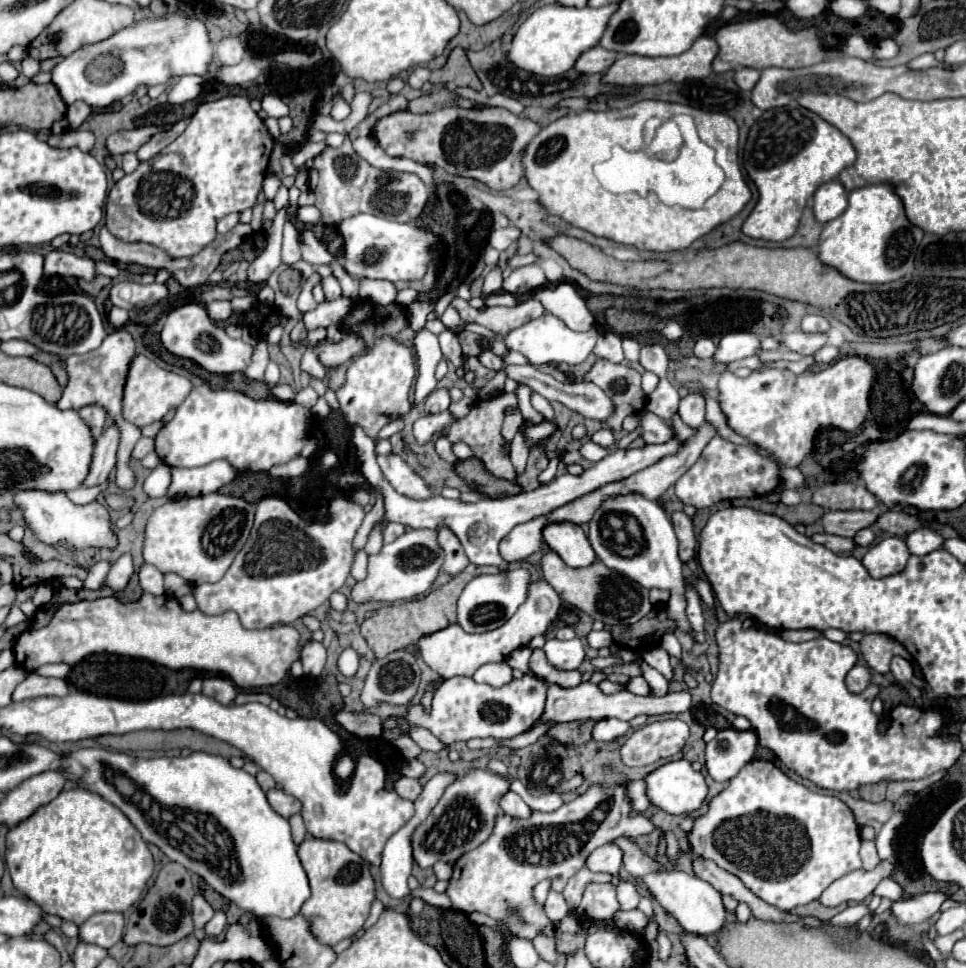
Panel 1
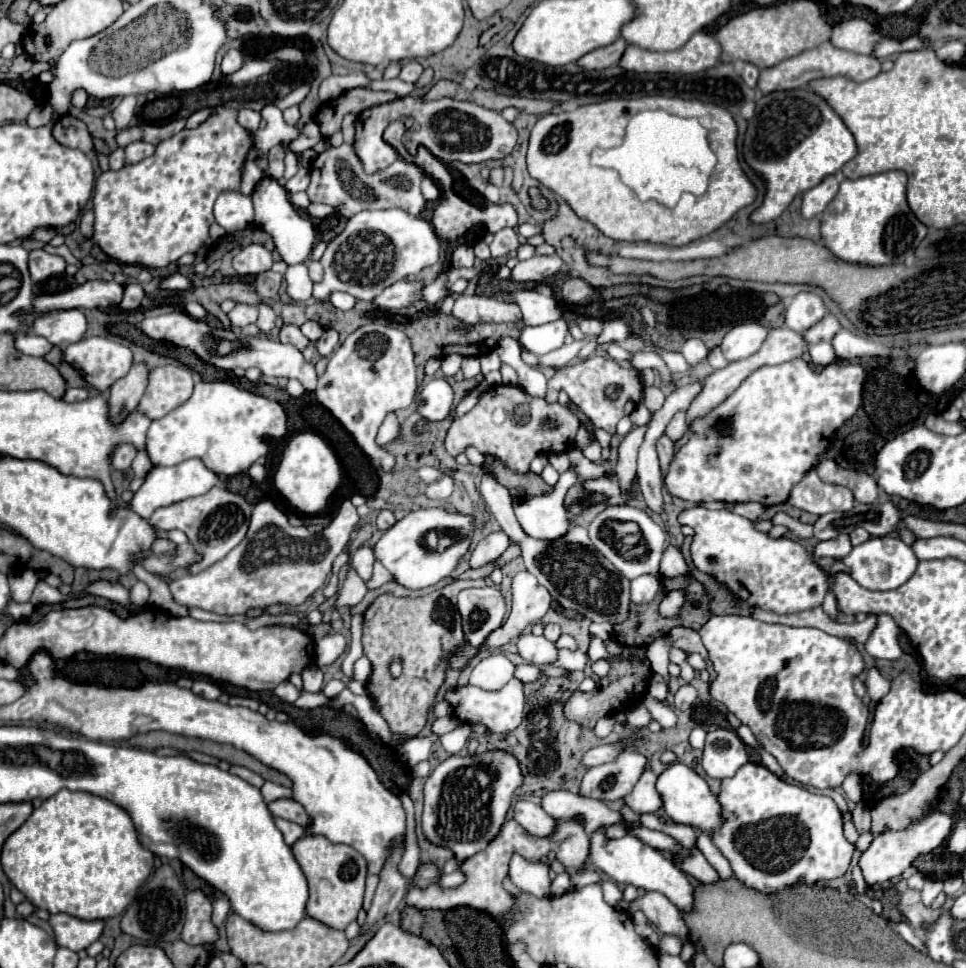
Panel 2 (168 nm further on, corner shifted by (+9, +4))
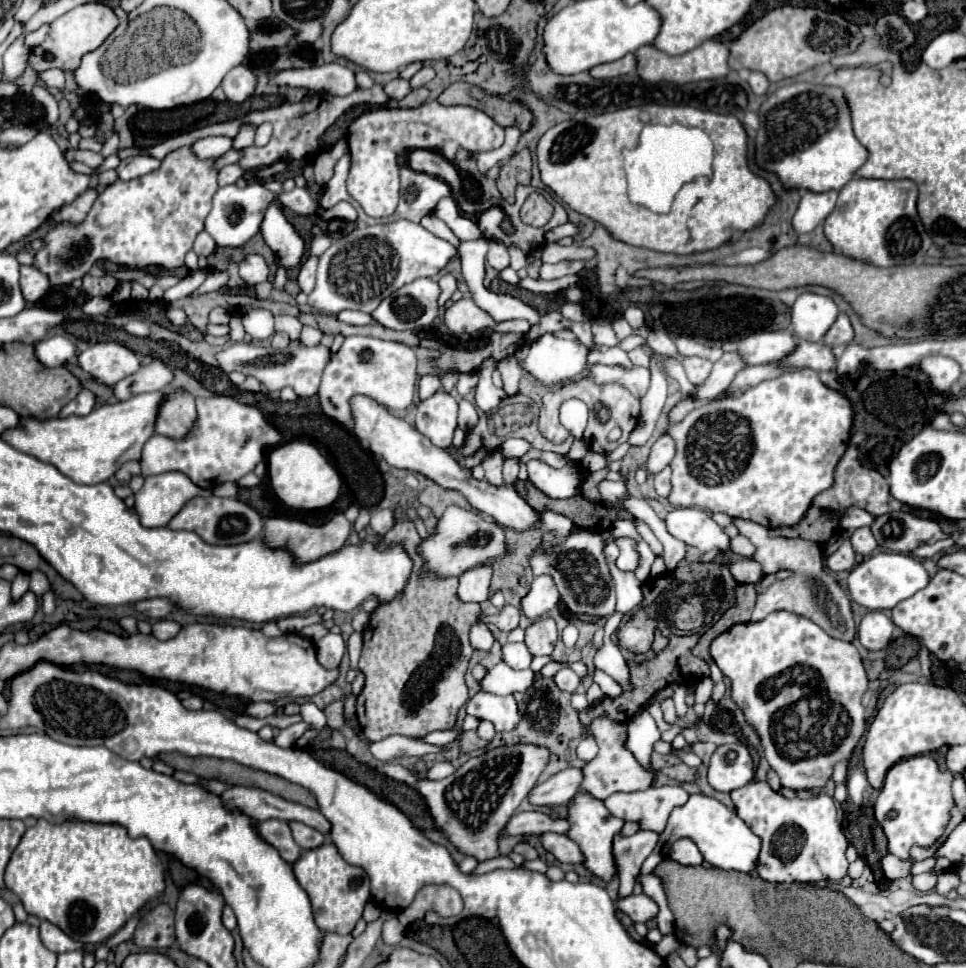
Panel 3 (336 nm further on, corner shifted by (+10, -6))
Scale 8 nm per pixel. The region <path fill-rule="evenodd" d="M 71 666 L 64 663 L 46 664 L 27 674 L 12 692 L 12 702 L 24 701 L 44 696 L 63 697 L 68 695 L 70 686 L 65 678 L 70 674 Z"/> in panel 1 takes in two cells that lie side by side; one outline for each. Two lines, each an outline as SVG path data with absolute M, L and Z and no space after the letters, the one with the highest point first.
M64 663L46 664L35 669L35 674L48 678L66 678L70 674L71 666Z
M31 672L12 692L12 702L44 696L63 697L68 695L70 686L65 678L48 678Z

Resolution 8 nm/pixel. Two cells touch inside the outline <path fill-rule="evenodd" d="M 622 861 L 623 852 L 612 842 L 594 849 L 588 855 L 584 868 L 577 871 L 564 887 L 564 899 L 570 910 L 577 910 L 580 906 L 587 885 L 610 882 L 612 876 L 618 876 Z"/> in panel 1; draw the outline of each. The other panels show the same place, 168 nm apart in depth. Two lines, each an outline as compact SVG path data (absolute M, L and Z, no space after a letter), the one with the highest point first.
M605 843L594 849L588 855L585 867L591 872L604 872L609 873L610 876L618 876L618 872L623 866L623 852L618 845L614 843Z
M587 867L580 869L574 876L570 878L566 887L564 887L563 895L570 910L577 910L580 906L581 898L587 885L590 883L606 883L612 880L609 873L591 872Z

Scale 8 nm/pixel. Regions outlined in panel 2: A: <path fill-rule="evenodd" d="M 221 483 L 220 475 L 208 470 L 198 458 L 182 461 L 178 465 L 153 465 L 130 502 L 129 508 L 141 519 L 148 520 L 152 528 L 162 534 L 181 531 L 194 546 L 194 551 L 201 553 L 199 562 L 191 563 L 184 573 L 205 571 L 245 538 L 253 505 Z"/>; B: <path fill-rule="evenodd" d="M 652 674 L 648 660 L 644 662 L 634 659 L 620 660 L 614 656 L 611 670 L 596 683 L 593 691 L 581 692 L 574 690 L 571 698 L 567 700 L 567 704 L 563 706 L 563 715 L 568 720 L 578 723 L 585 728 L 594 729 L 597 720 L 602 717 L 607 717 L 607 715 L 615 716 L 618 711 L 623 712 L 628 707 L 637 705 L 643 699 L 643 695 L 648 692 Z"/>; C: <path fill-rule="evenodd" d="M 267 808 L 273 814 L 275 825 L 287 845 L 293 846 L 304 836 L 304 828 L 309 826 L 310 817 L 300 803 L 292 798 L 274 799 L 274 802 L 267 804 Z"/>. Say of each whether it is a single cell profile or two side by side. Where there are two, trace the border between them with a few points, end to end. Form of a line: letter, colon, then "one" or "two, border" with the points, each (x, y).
A: two, border (220, 484), (218, 483), (202, 494), (189, 496), (177, 502), (159, 506), (148, 519)
B: one
C: two, border (274, 818), (277, 816), (286, 818), (297, 822), (303, 828)

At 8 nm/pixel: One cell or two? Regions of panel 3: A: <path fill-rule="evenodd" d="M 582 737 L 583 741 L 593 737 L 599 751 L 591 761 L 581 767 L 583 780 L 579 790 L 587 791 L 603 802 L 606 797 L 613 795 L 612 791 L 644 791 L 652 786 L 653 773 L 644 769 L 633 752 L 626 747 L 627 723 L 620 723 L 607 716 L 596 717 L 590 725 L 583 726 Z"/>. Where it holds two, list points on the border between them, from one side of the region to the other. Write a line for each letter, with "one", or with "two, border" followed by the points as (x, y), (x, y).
A: one

